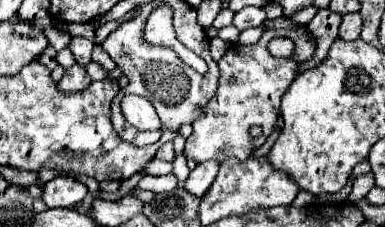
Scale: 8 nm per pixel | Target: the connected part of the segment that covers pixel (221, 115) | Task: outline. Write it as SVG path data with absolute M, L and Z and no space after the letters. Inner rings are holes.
M302 28L296 30L264 30L262 38L256 44L232 44L228 52L220 58L220 86L216 96L206 104L204 114L194 120L194 132L186 138L184 156L194 160L196 164L206 160L216 160L218 164L228 158L236 158L244 162L252 156L256 148L260 148L266 138L274 132L274 124L280 112L280 98L296 78L298 68L314 56L316 44ZM272 38L290 38L294 42L294 54L290 58L276 58L268 52L268 42ZM260 126L264 134L260 138L250 138L248 128Z

